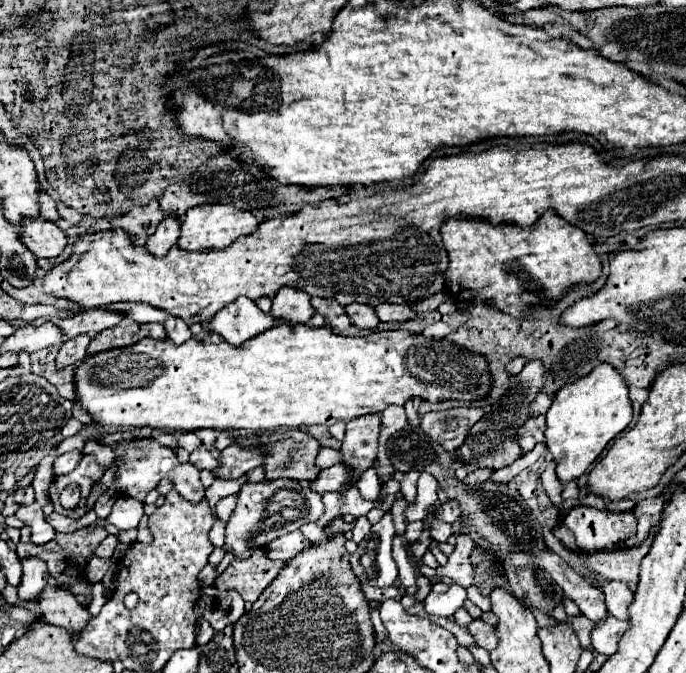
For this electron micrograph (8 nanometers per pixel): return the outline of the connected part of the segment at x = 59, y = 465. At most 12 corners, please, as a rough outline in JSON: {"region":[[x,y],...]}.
{"region":[[81,451],[59,455],[53,473],[71,473],[81,461]]}

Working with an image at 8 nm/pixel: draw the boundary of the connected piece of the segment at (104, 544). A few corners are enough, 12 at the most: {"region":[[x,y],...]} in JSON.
{"region":[[107,535],[93,551],[95,557],[109,557],[115,551],[117,537]]}

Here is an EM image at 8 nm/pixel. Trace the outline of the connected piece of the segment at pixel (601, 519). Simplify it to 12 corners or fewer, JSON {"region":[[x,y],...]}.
{"region":[[573,507],[563,523],[581,551],[633,537],[631,511]]}

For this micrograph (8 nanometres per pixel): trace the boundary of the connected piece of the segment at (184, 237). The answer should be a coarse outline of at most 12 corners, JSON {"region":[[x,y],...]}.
{"region":[[199,205],[181,219],[177,247],[225,249],[257,229],[251,211]]}

